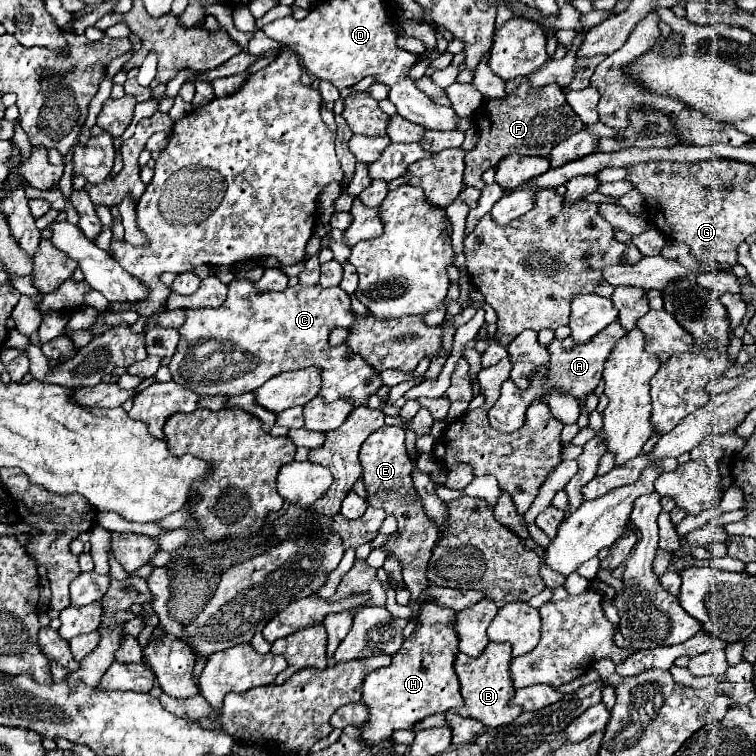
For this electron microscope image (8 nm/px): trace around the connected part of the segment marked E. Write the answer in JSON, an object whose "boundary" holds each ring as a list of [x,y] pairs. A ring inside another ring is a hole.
{"boundary":[[[399,425],[393,427],[381,427],[379,431],[375,431],[363,445],[359,451],[359,461],[363,467],[363,483],[367,489],[367,503],[371,507],[383,509],[387,515],[393,515],[399,523],[397,527],[397,539],[387,541],[381,549],[385,551],[387,557],[397,557],[397,561],[401,563],[401,573],[403,573],[403,583],[405,587],[409,587],[411,597],[417,597],[417,593],[423,593],[429,587],[427,581],[427,563],[431,557],[431,551],[437,543],[439,537],[439,525],[435,521],[431,521],[425,511],[423,511],[423,503],[417,497],[417,491],[413,489],[411,483],[411,469],[413,463],[407,455],[405,449],[405,431]]]}

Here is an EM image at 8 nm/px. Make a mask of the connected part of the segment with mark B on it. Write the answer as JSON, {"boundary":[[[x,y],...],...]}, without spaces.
{"boundary":[[[489,643],[479,657],[469,657],[465,653],[457,653],[453,669],[461,683],[461,695],[465,705],[455,709],[455,713],[463,717],[473,717],[487,727],[499,727],[511,723],[521,709],[509,707],[513,697],[513,681],[509,681],[509,663],[511,663],[511,645],[505,643]]]}

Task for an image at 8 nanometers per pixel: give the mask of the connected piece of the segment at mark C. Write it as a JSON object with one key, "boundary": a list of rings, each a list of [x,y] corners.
{"boundary":[[[231,281],[227,299],[221,307],[215,309],[185,309],[185,323],[181,325],[181,341],[177,345],[177,351],[169,363],[169,371],[173,375],[173,381],[183,385],[185,389],[191,389],[197,395],[241,395],[247,391],[257,389],[271,377],[277,377],[283,371],[293,369],[305,369],[305,367],[317,367],[321,369],[321,389],[319,395],[323,401],[335,401],[335,399],[349,399],[355,407],[365,405],[367,399],[377,393],[377,389],[383,385],[383,379],[375,369],[369,369],[365,359],[359,353],[353,353],[349,347],[339,345],[331,347],[327,341],[327,335],[333,327],[349,327],[353,325],[355,315],[351,313],[351,299],[341,287],[329,287],[323,289],[317,287],[287,287],[285,291],[273,291],[273,293],[255,293],[255,285],[249,281]]]}

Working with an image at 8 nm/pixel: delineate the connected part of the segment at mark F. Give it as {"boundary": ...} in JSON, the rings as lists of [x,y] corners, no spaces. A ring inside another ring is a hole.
{"boundary":[[[517,77],[507,81],[507,97],[501,101],[483,101],[477,113],[473,115],[473,123],[481,135],[477,147],[465,155],[465,185],[475,189],[485,187],[481,175],[487,169],[495,169],[495,165],[511,153],[517,155],[537,155],[549,157],[549,151],[583,129],[583,121],[573,113],[571,105],[565,101],[565,93],[559,85],[547,87],[529,87],[525,77]]]}

